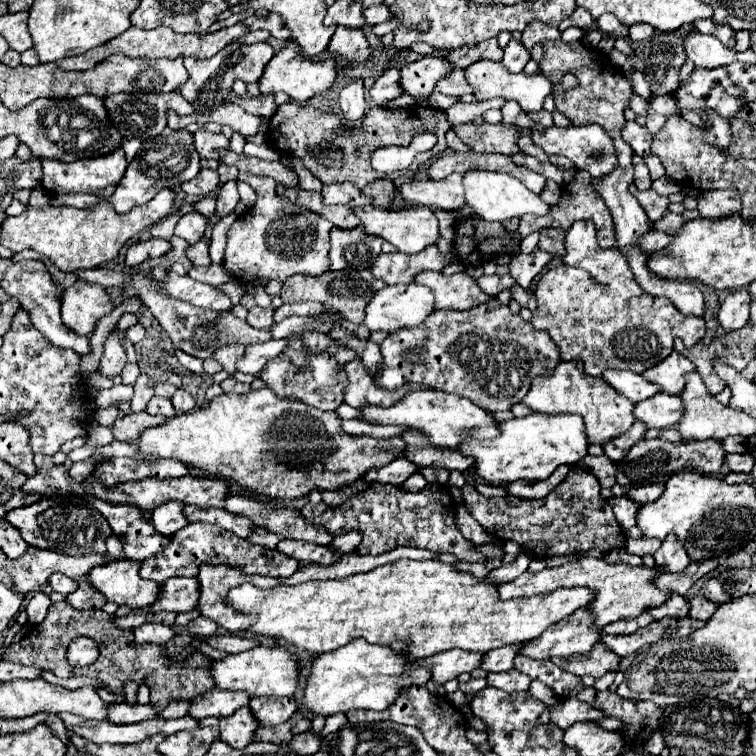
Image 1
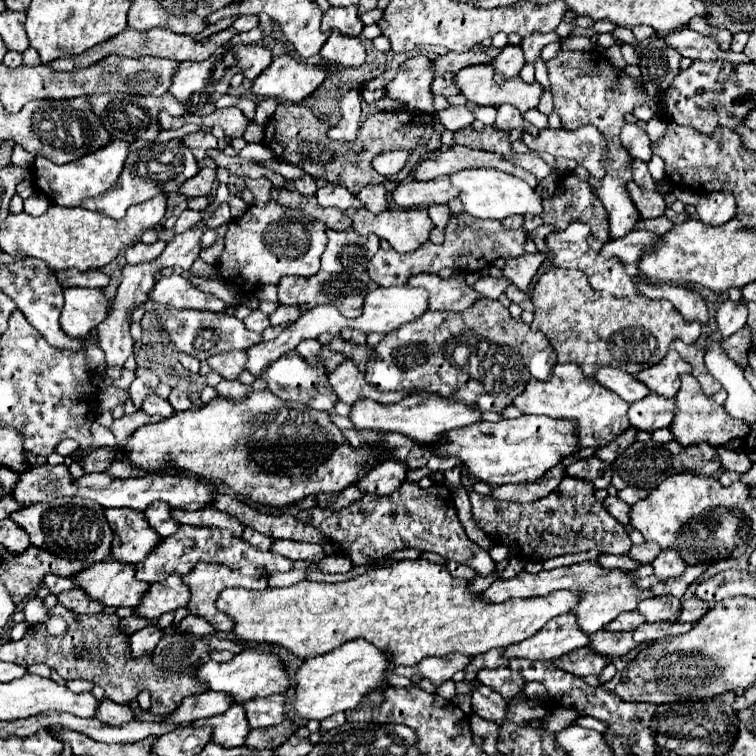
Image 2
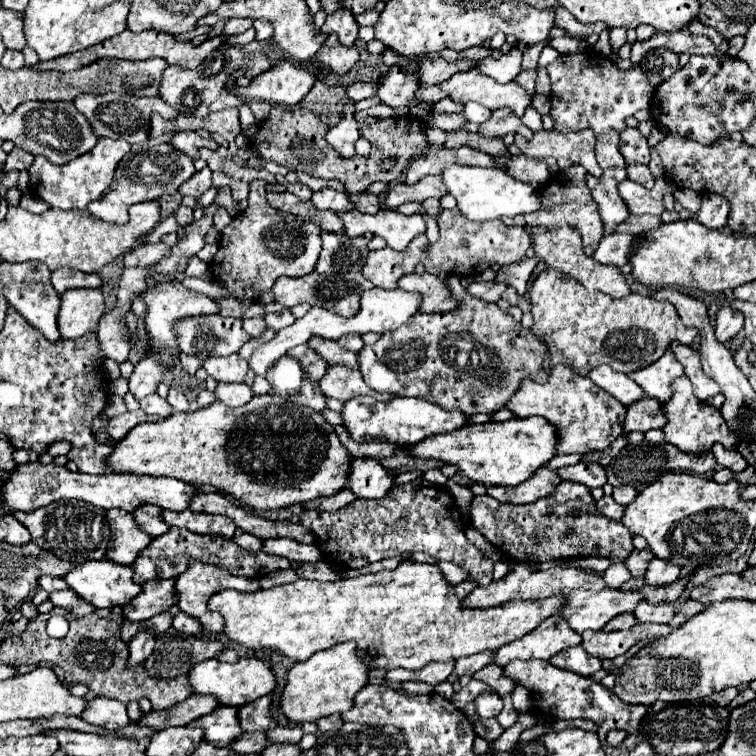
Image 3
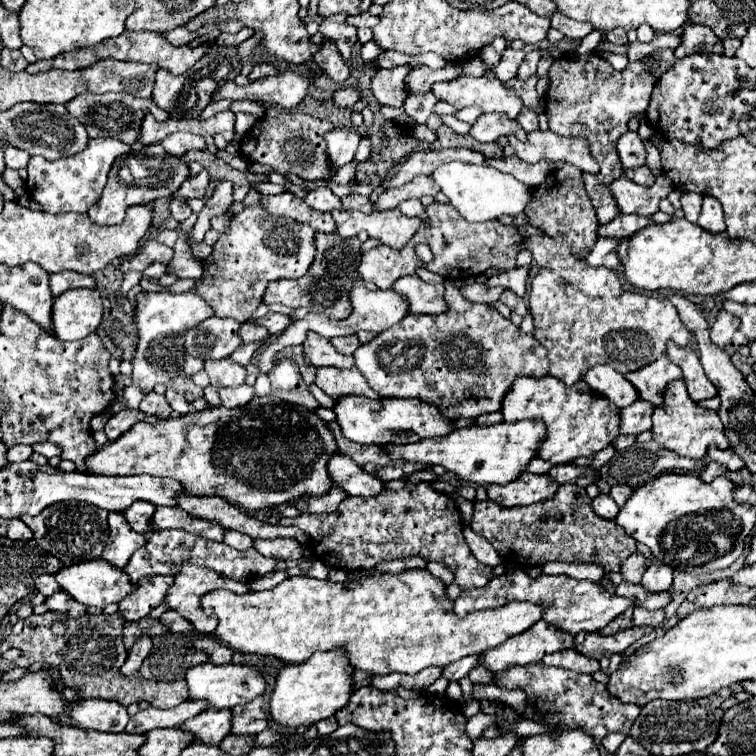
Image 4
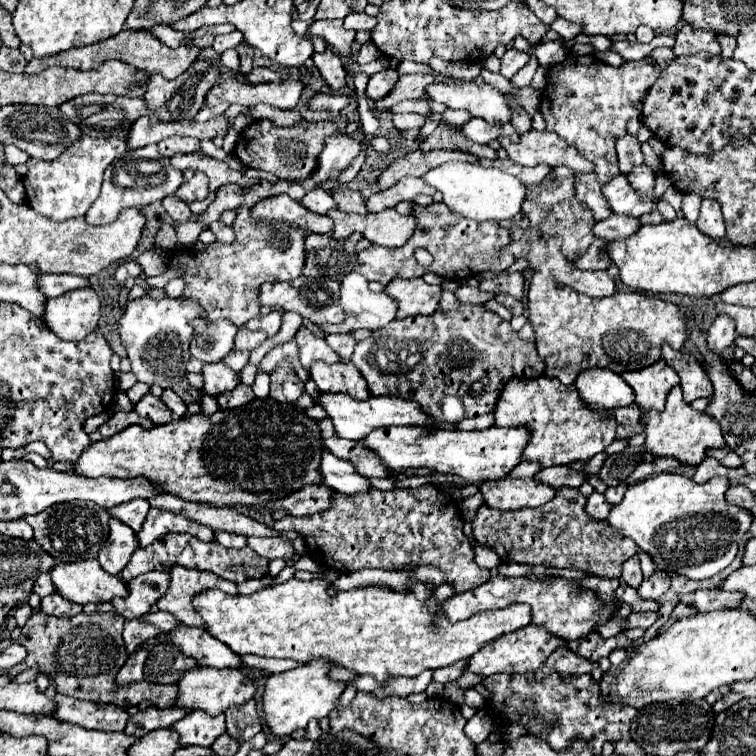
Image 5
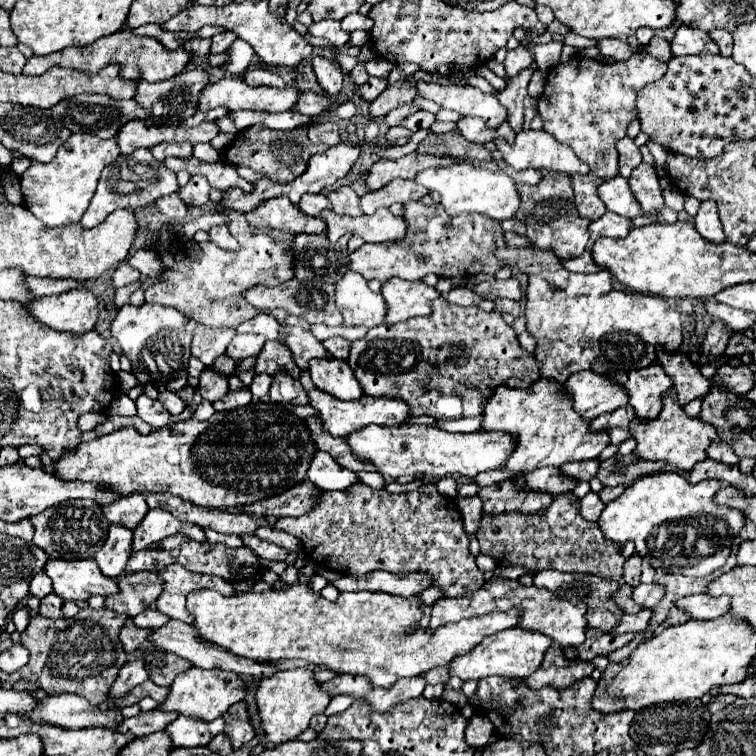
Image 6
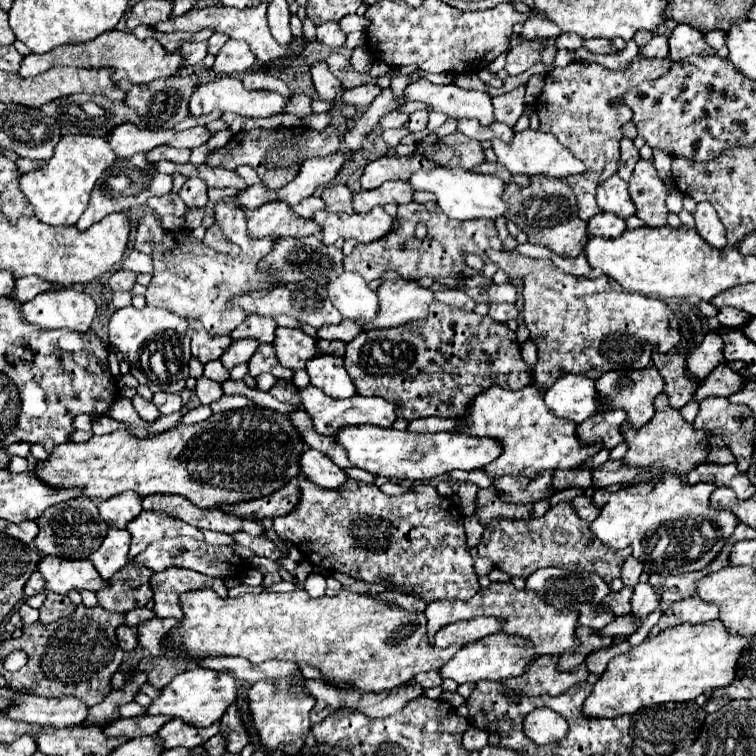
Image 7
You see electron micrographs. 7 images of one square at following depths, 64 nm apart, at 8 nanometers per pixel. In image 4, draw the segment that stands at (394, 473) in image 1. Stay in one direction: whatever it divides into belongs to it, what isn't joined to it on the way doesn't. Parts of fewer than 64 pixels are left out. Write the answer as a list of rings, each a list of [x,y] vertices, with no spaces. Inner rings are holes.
[[[334,456],[334,460],[328,464],[328,470],[332,472],[332,476],[336,476],[336,486],[340,486],[350,496],[370,498],[378,496],[384,488],[380,476],[368,474],[348,456]]]

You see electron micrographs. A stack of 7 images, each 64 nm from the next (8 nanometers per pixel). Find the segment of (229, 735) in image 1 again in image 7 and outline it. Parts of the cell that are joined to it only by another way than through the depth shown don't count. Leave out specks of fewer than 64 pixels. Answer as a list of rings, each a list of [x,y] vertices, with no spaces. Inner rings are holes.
[[[170,720],[168,724],[164,724],[164,728],[160,728],[160,738],[164,740],[166,750],[176,748],[176,746],[184,746],[184,748],[196,748],[202,746],[208,738],[212,738],[214,734],[220,732],[220,722],[212,724],[208,728],[196,728],[186,724],[184,720]]]

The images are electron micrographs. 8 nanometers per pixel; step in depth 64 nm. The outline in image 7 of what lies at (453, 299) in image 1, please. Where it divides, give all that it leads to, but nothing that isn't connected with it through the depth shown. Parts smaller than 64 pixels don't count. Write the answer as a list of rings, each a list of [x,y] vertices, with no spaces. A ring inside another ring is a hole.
[[[402,278],[382,282],[376,292],[380,298],[380,316],[376,316],[376,320],[372,324],[364,324],[368,328],[392,328],[392,326],[420,320],[420,318],[428,316],[428,306],[434,300],[434,292],[430,288],[422,288],[418,282],[402,280]]]

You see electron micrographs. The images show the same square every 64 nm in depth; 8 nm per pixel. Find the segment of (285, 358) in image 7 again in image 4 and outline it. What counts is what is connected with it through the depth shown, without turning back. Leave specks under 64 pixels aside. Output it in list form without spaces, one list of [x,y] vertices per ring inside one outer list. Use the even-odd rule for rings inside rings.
[[[308,332],[304,346],[304,356],[308,364],[314,366],[336,366],[336,368],[352,368],[354,366],[354,358],[352,356],[344,356],[340,354],[330,340],[322,338],[316,332]]]

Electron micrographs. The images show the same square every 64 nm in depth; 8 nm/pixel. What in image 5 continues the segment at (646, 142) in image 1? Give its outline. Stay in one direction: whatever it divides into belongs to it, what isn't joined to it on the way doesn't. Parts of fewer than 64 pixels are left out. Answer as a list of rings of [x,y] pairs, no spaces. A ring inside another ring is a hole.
[[[626,134],[620,140],[616,140],[616,150],[618,150],[618,162],[622,174],[628,174],[634,166],[640,166],[644,162],[640,142],[632,134]]]

